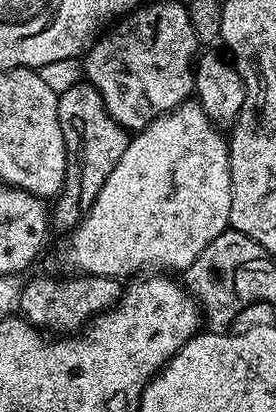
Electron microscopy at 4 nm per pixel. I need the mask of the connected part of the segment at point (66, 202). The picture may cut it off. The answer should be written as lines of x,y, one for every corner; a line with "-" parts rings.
84,80
58,94
58,120
62,124
68,159
64,186
54,199
56,207
51,207
50,222
55,229
57,226
63,232
71,232
88,213
98,192
102,192
106,176
114,172
114,164
122,160
122,152
126,152
130,134
113,120
110,112
106,112
102,96

